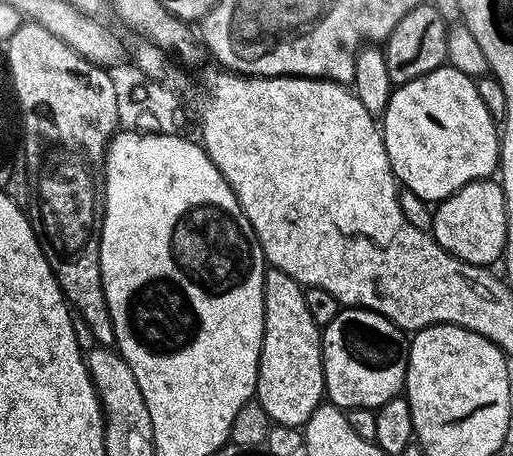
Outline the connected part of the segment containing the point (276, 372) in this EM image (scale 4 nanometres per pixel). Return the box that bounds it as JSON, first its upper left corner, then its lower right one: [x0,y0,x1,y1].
[255,268,324,429]

